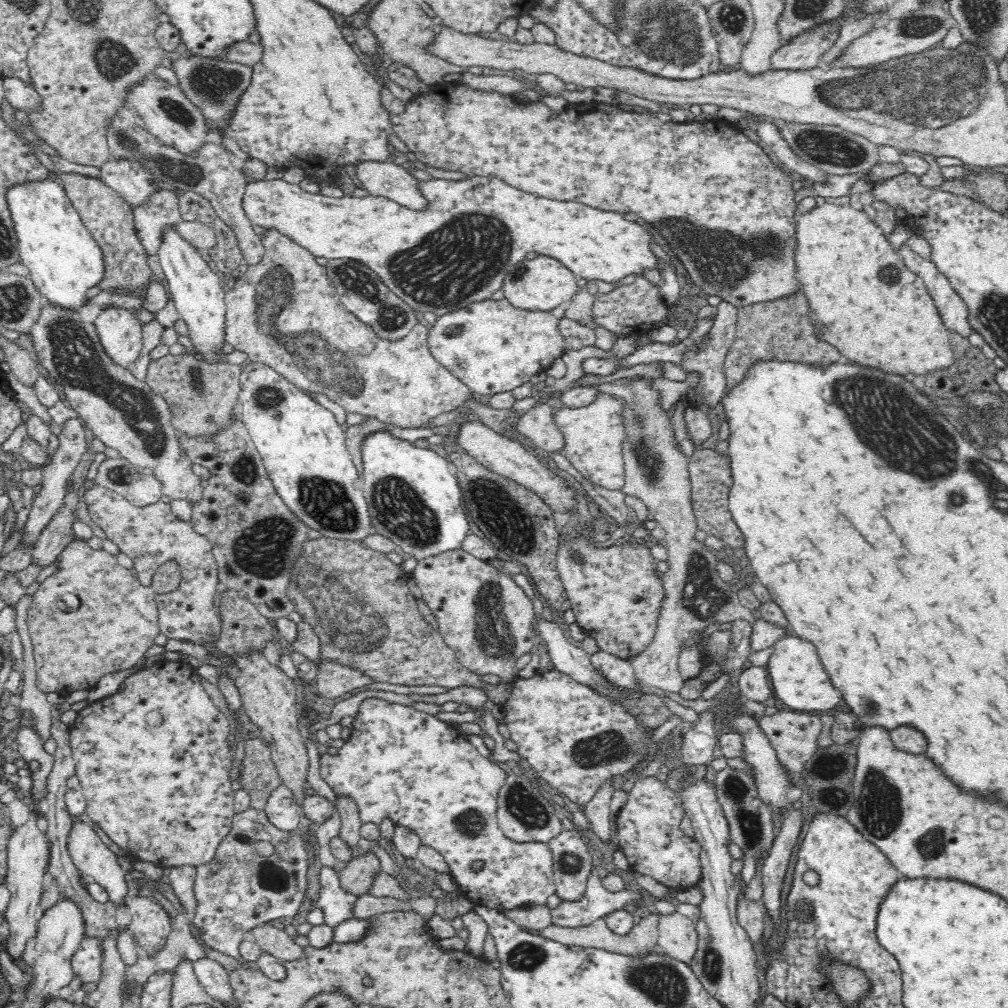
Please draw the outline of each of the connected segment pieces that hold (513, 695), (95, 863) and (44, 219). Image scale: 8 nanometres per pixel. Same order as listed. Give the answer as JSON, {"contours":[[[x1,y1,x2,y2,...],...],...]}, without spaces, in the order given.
{"contours":[[[555,668,530,678,516,678,501,708,519,756,526,758,551,787,582,807,608,778,632,770,649,751,646,736,652,736,645,734,619,704]],[[86,819,76,820,72,823,67,838,67,851,74,866,81,874,102,885,108,891,109,900,114,901,118,906,124,905,124,898,128,893,126,880,124,879,126,871,119,865,114,852,110,851,108,846,96,835,93,827,88,825]],[[51,178,40,180,40,182,30,182,30,184,18,184,8,190,6,198,17,234,19,262,28,268,29,279,52,307,61,308,61,310,83,311,88,304,86,292,104,280,104,253,92,233,84,226,79,214,74,210,61,184]]]}

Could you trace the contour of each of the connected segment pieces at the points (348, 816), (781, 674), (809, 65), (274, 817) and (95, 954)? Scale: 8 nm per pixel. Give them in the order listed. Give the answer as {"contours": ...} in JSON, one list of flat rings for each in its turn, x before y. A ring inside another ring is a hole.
{"contours":[[[344,794,335,795,333,803,341,820,339,835,346,843,350,843,350,847,355,849,354,856,358,856,358,852,361,853,361,851,357,847,357,842,361,837,359,833,360,826,364,823,360,819,358,805,352,797]],[[784,637,773,645,773,654,768,662,767,671,774,687,774,694,782,700,789,710,800,713,832,710,840,702,840,692,832,686,828,674,824,672,818,651,814,644,801,637]],[[843,24,821,25,781,47,771,61,772,70,810,70,820,65,820,56,832,48]],[[281,783,280,787,272,792,264,810,268,819,279,829,298,831,302,813,296,804,292,791,284,787,284,784]],[[84,936,80,948,72,956,72,969,75,970,75,975,82,979,83,984,95,983,97,985,100,980,102,955,99,942,97,938]]]}

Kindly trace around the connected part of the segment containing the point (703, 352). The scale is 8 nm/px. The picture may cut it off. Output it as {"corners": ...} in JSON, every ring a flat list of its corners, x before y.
{"corners":[[723,301,717,306,719,313,717,314,714,324,710,331,705,336,698,338,695,346,688,350,682,356,682,362,680,367,684,368,684,371,688,371,688,374,697,373,700,374,697,386,694,386,695,395,697,398,697,405,708,406,708,408,716,406,726,389,727,382,723,373,723,362,728,352,728,347,732,344,732,341,736,338,737,328,737,307]]}

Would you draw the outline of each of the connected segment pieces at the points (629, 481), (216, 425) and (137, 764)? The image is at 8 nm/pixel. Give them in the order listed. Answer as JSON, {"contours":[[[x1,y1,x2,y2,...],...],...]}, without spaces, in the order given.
{"contours":[[[652,376,620,378,595,386,601,394,621,400,621,420,625,437,621,444,625,484,624,495,638,498,650,511,650,519,666,533,662,544,667,548,669,570,665,573,666,600,658,618,655,642,630,659,638,685,660,688,666,692,680,692,684,679,678,671,680,644,696,630,705,630,710,624,730,622,738,619,753,622,752,608,743,604,738,592,730,584,720,580,716,566,718,560,710,547,696,538,697,519,692,505,690,458,682,452,676,440,676,428,672,416,662,406,662,392,654,388]],[[166,354,151,360,144,382,161,396,171,414,171,425,177,434,188,438,214,438,226,430,239,412,240,365,230,363,206,363,194,354]],[[164,659,154,663,154,665,149,668,142,668,128,676,122,683,122,687,120,690,118,690,118,692,106,698,97,700,78,712,73,724,70,725,69,746,71,747,71,753,75,762,75,775,78,776,80,780,79,790,82,792,82,795,85,796,87,802,87,807,84,812,85,818,91,818,92,822,94,822,96,826,99,826,104,832,106,832,107,836,112,840,112,842,118,844,122,850,126,850,126,852,128,852,132,858,138,861,149,862,150,864,154,864,162,869,166,867,182,868,184,866,192,866,197,869,198,866,204,866,204,864,208,864,208,862,212,862,212,860,214,860,218,846,222,840,227,838,228,832,230,832,232,828,234,816,236,816,236,810,234,810,235,792,232,790,232,776,228,775,230,774,230,770,232,770,234,748,230,747,230,723,228,723,228,718,224,715,224,713,222,713,222,711,218,709,218,707,216,707,216,705,214,705,214,703,212,703,212,699,210,699,210,696,206,693,206,691,204,691,204,686,202,686,200,680,198,680,198,676,196,676,196,670,194,670,190,664,187,664,182,660,173,662]]]}

